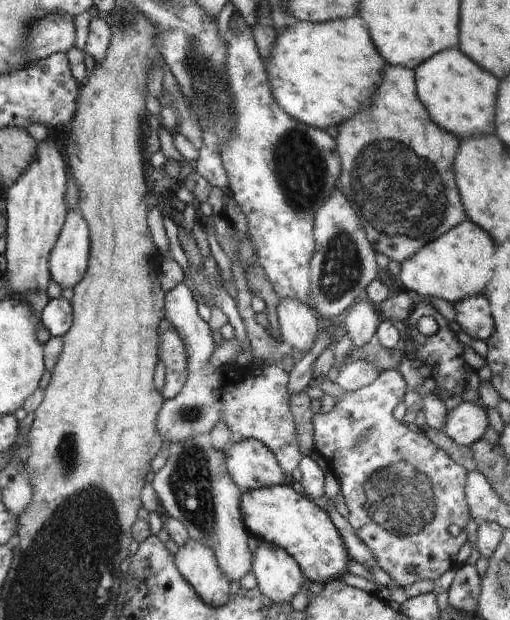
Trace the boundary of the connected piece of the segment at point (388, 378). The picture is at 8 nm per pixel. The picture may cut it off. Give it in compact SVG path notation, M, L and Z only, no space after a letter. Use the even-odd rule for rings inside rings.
M385 369L381 371L377 380L369 386L364 386L353 392L345 391L330 412L326 414L316 413L313 416L316 450L326 460L332 474L340 484L341 494L345 497L350 512L347 518L349 524L353 527L355 534L374 552L378 566L391 576L395 587L409 586L409 584L420 580L435 581L450 568L456 569L458 567L456 560L459 560L459 552L463 552L463 544L467 544L467 541L471 540L471 532L467 532L465 528L467 528L467 522L472 518L471 512L469 512L469 504L467 504L467 496L464 493L464 488L467 486L467 474L469 474L467 468L459 465L425 434L417 434L415 430L410 430L407 425L397 422L397 418L393 418L393 414L391 414L393 408L403 400L403 394L407 390L405 388L406 380L403 380L403 377L397 369Z

